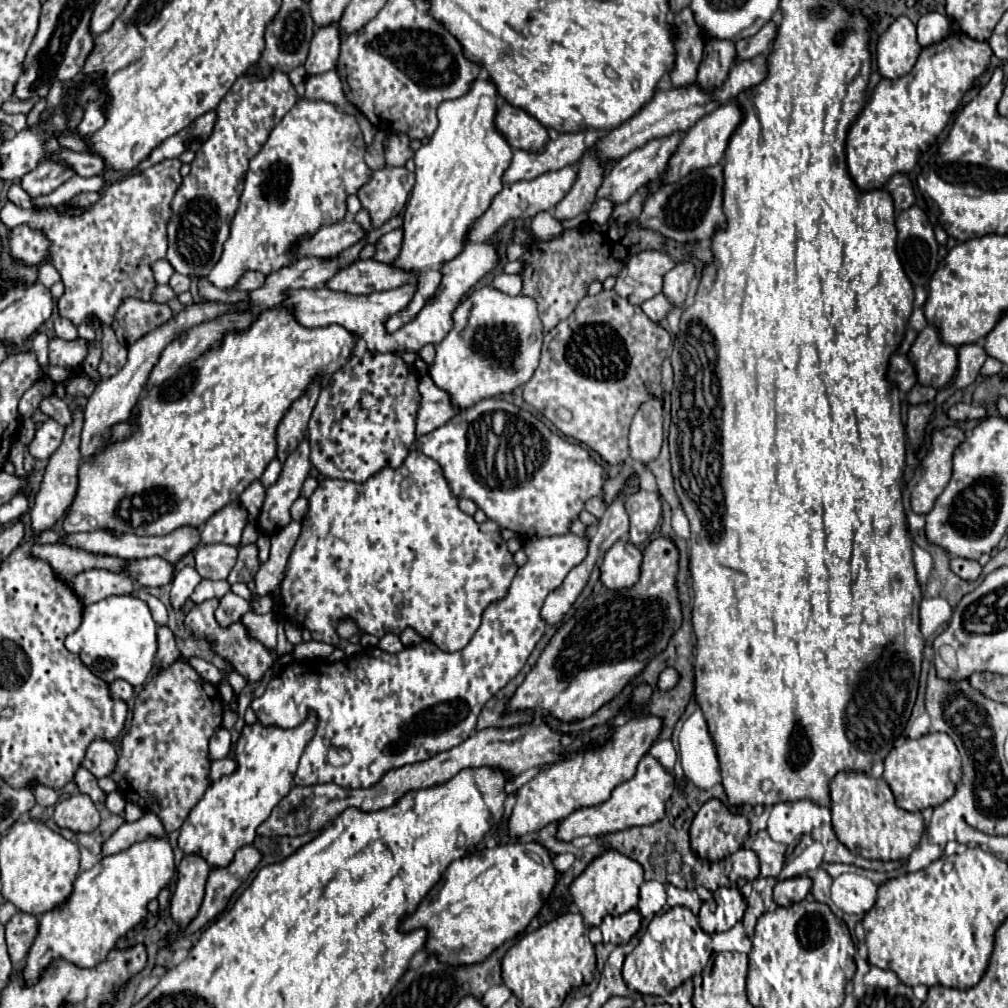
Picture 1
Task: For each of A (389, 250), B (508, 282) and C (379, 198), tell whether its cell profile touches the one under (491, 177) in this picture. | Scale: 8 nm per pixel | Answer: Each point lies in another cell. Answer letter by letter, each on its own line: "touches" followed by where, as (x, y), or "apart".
A: touches (400, 244)
B: apart
C: touches (409, 193)

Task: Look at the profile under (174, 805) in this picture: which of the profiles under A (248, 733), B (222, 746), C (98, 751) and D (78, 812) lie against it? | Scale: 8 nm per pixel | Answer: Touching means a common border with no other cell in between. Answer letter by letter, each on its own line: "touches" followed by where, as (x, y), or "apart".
A: touches (194, 806)
B: touches (208, 744)
C: touches (115, 767)
D: apart

